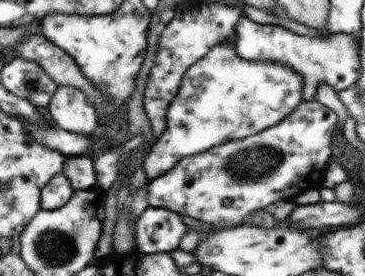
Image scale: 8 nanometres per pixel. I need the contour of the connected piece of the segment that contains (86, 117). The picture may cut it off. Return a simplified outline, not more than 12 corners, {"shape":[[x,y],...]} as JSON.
{"shape":[[61,86],[49,111],[58,128],[90,136],[102,124],[76,86]]}

